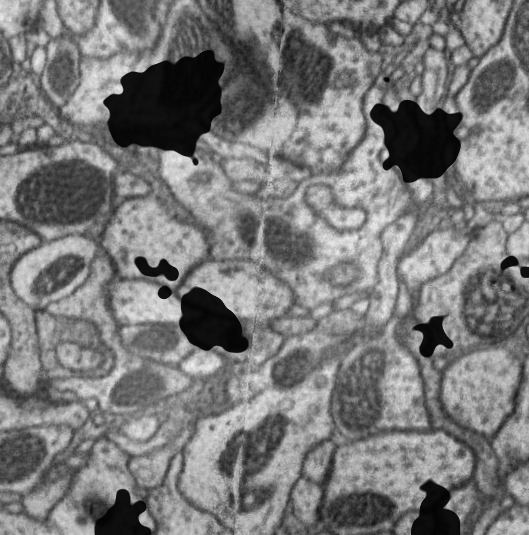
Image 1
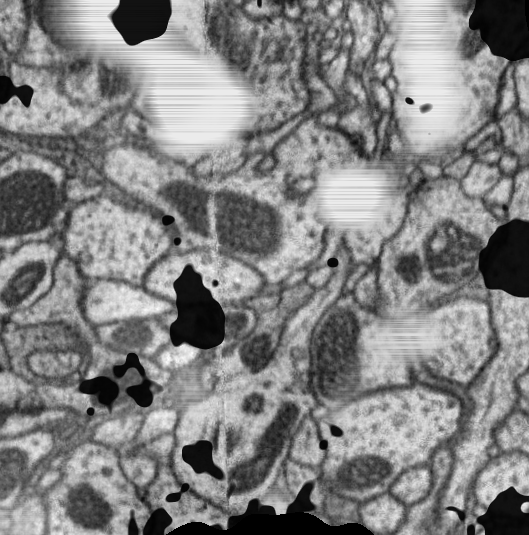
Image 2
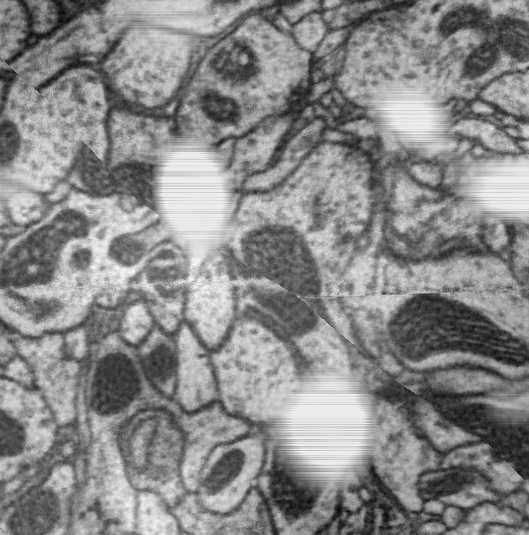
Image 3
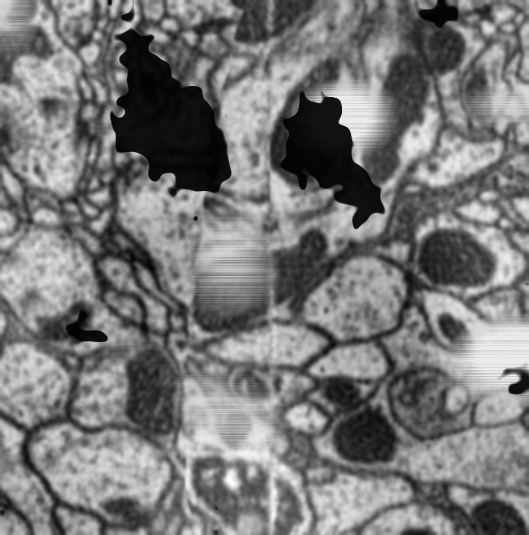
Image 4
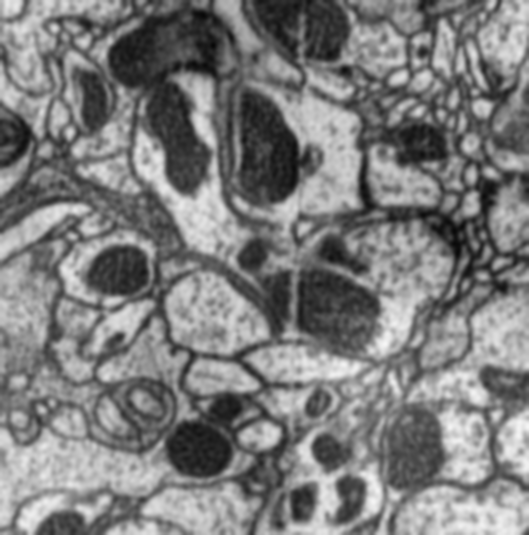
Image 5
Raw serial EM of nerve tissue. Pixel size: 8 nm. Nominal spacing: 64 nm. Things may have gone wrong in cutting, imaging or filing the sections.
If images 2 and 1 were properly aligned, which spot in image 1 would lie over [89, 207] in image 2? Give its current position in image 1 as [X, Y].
[140, 206]

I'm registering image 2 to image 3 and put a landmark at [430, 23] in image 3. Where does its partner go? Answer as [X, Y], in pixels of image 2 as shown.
[476, 56]

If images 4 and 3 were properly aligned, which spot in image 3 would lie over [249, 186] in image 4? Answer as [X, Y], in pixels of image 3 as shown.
[386, 274]

